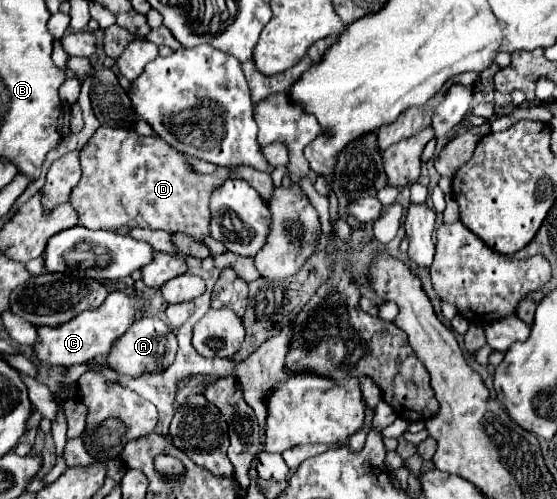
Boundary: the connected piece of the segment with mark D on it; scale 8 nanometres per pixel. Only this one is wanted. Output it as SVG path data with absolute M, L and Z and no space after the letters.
M101 126L93 134L93 138L81 148L81 168L83 176L73 188L69 200L79 214L81 226L91 230L115 230L127 224L129 228L153 228L171 234L185 232L199 242L203 242L203 238L209 234L209 196L217 186L223 184L223 178L213 174L197 174L181 158L181 154L173 150L167 142L161 142L161 138L145 138L133 130Z

